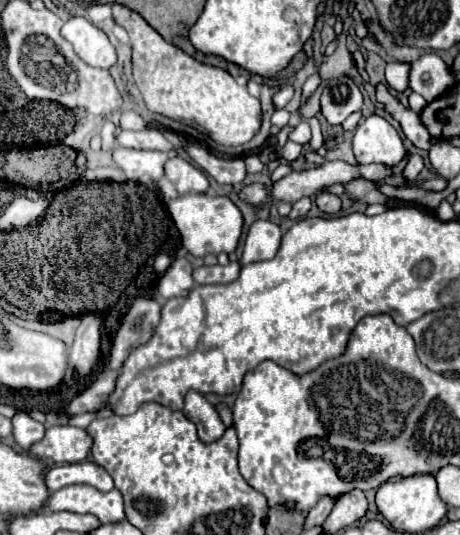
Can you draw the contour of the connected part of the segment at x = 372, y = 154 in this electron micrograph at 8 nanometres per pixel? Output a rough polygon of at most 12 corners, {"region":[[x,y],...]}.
{"region":[[371,114],[353,134],[361,164],[399,164],[397,130]]}

